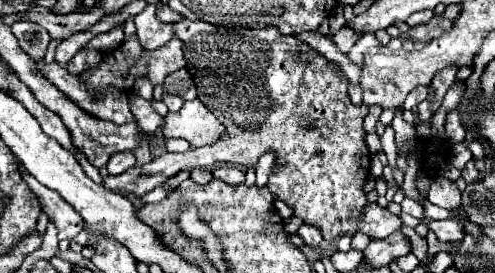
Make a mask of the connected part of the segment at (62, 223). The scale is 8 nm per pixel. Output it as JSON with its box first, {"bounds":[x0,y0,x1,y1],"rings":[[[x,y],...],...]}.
{"bounds":[19,166,83,240],"rings":[[[23,166],[19,168],[25,184],[35,192],[35,196],[39,196],[43,212],[55,222],[59,230],[59,240],[73,240],[83,230],[83,218],[73,210],[71,204],[67,204],[59,194],[55,194],[55,190],[35,182],[35,178],[31,178],[31,174],[23,170]]]}

